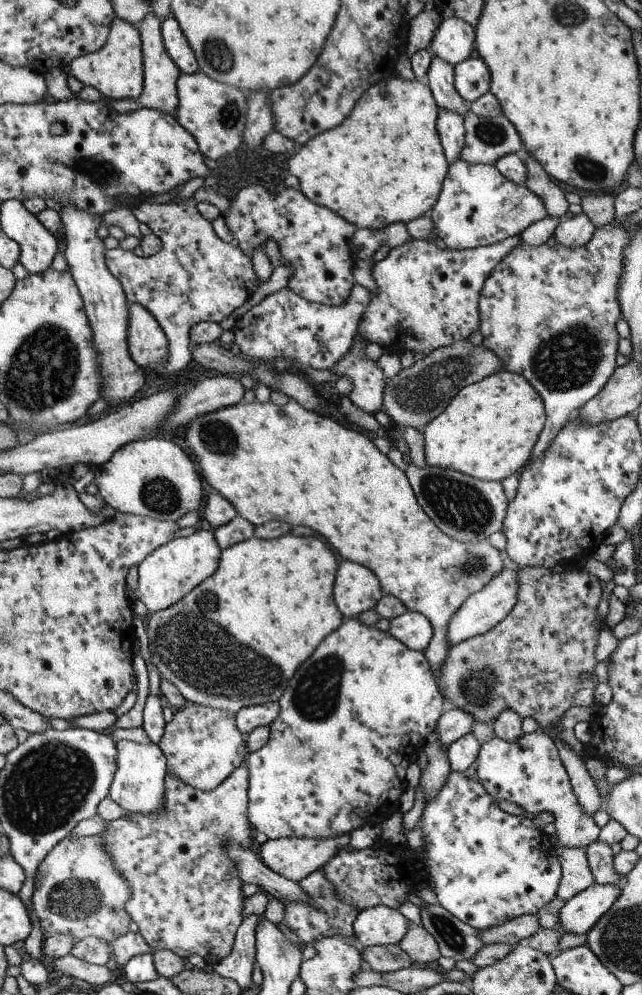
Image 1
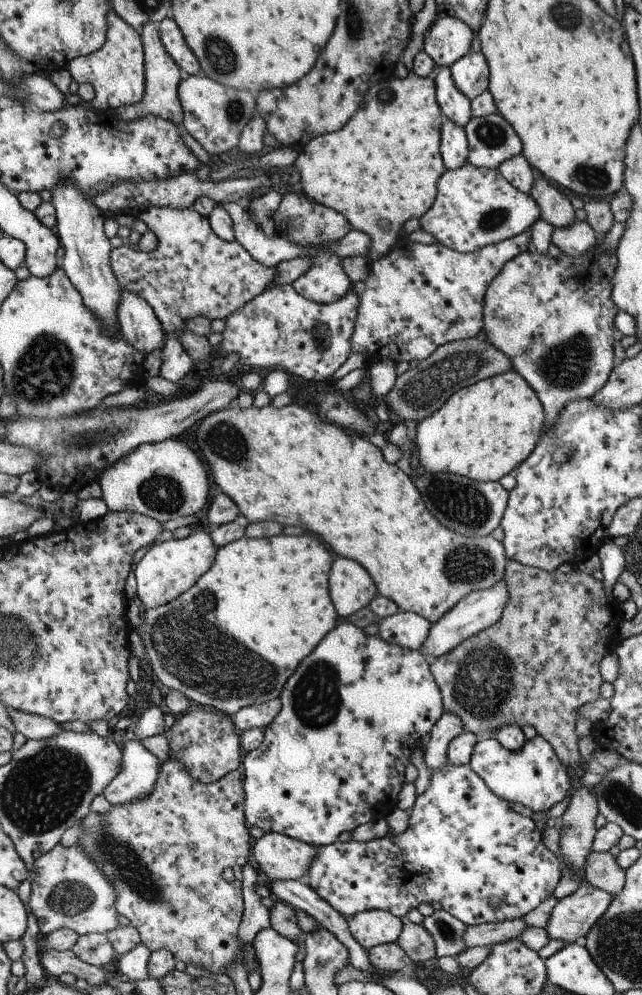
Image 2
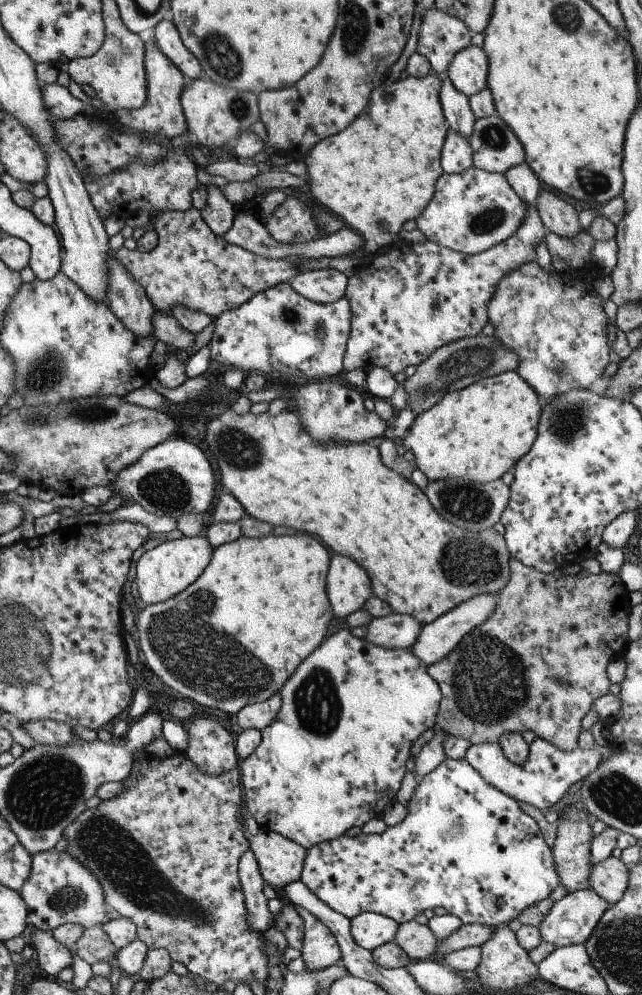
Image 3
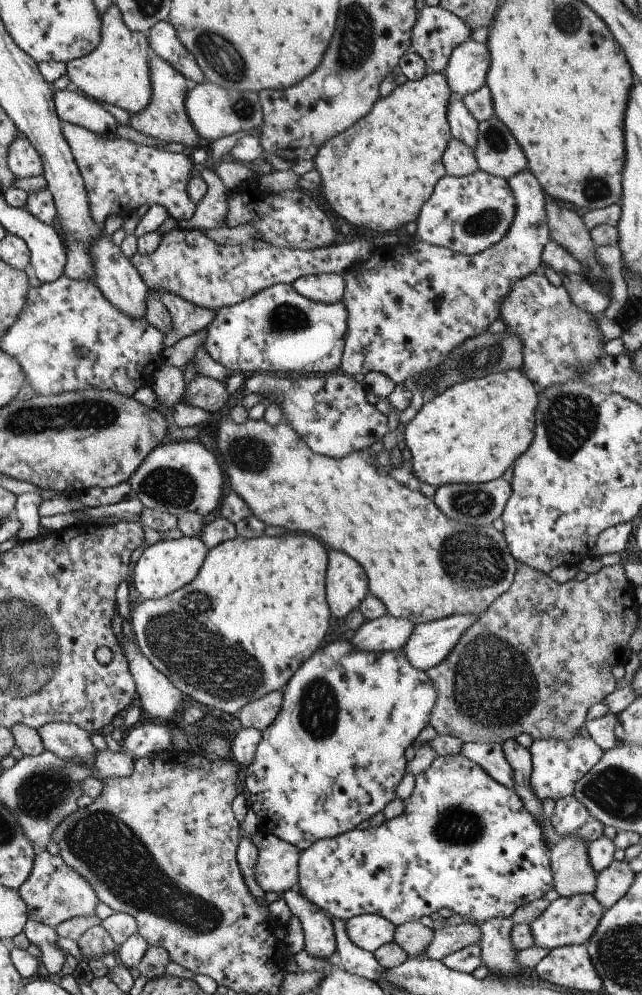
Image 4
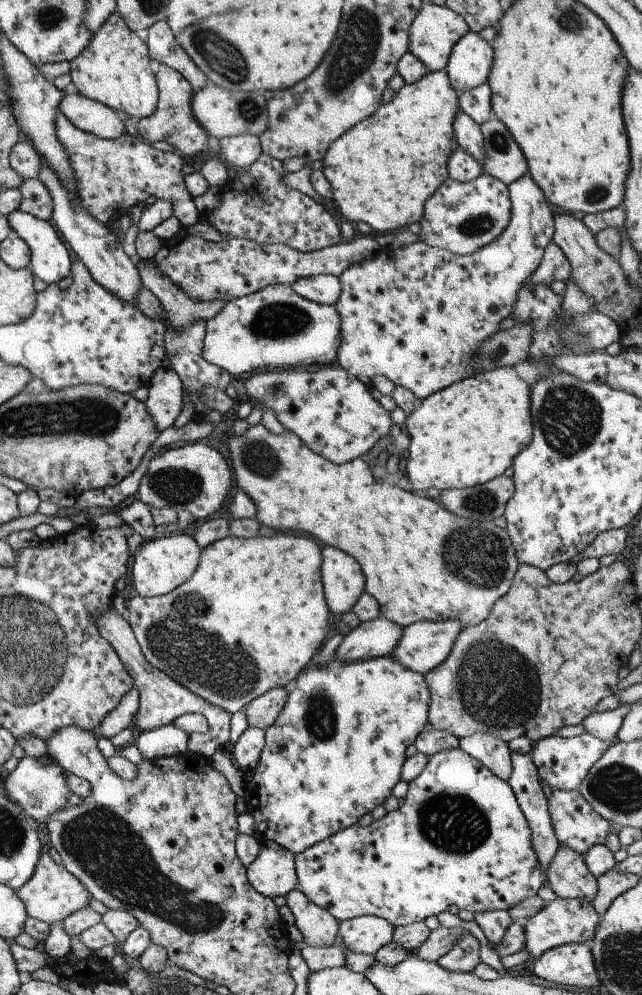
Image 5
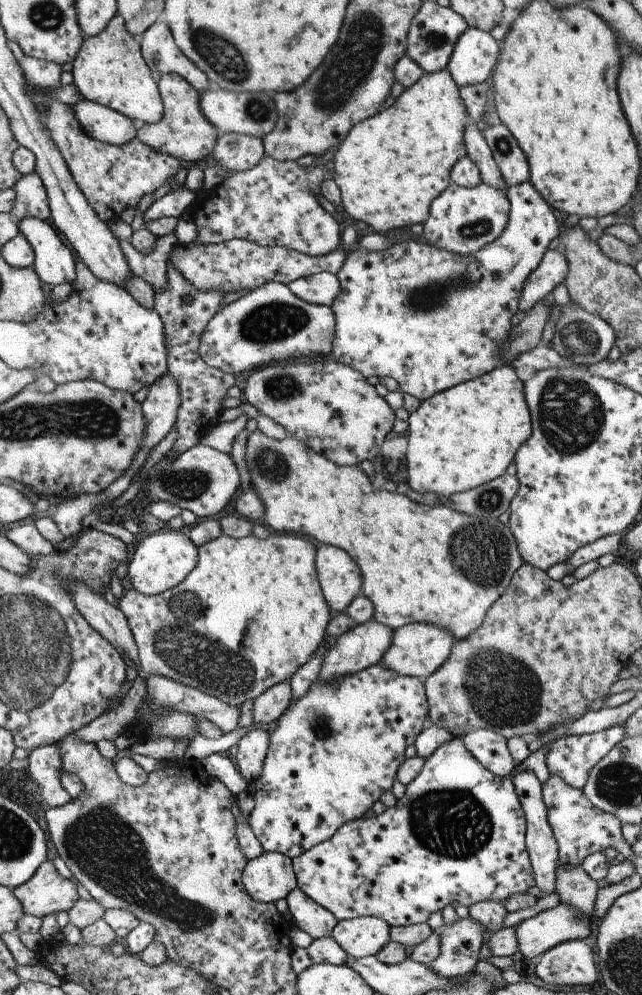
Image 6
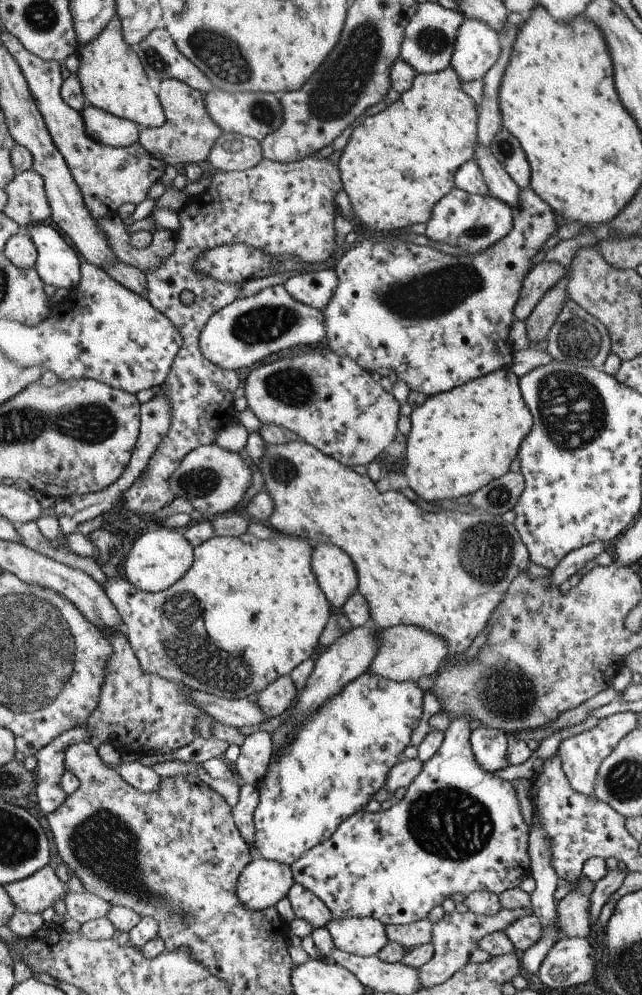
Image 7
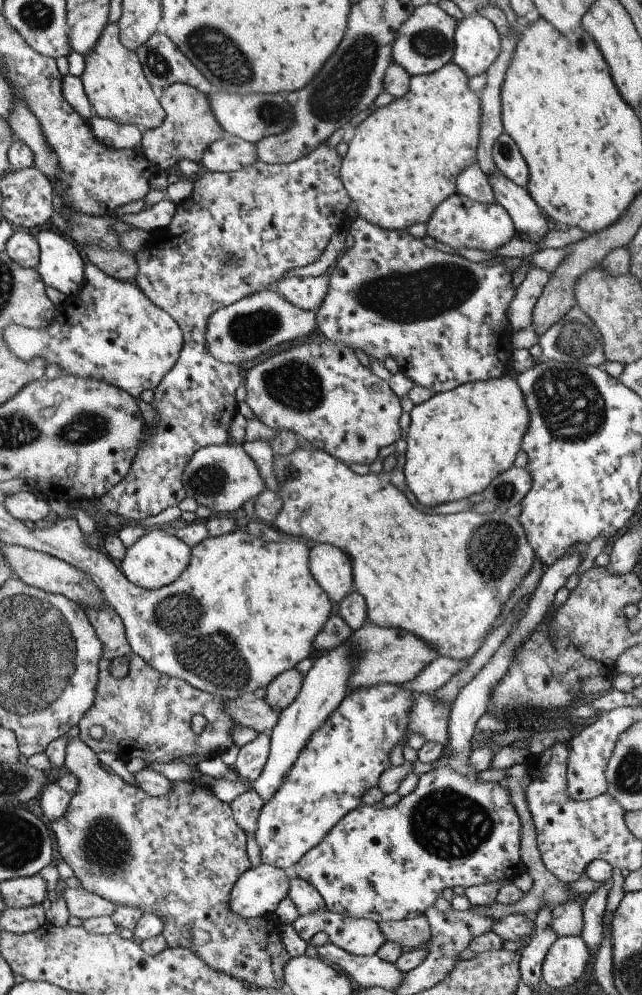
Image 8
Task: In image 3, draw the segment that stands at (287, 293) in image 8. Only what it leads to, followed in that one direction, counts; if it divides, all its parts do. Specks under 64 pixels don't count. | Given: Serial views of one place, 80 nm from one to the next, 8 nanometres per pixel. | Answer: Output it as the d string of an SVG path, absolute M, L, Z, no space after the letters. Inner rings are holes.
M327 267L293 275L288 283L303 298L323 304L335 302L344 296L347 279L340 271Z

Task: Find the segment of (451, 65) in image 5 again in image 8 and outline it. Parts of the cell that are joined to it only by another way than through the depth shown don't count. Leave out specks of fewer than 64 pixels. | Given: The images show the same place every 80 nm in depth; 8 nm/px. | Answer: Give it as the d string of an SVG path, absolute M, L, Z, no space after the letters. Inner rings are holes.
M475 13L463 16L456 22L454 30L454 51L452 52L451 62L456 64L467 78L477 76L481 72L486 72L489 65L497 58L500 51L500 34L487 18Z

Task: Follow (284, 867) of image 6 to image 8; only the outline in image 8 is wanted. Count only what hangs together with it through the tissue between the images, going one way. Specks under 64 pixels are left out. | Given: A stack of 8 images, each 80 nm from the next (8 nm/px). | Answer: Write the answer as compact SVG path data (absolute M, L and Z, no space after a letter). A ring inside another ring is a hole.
M259 862L233 883L229 908L243 918L271 914L287 896L289 881L283 869Z

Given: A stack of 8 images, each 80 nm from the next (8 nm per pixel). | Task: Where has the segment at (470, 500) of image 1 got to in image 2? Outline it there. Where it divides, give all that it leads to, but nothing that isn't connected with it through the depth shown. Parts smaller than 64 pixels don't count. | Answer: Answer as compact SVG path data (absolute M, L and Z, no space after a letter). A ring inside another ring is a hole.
M425 472L419 477L416 475L409 478L418 490L424 507L446 530L452 530L464 537L487 537L500 525L508 492L498 481L479 482L446 472Z

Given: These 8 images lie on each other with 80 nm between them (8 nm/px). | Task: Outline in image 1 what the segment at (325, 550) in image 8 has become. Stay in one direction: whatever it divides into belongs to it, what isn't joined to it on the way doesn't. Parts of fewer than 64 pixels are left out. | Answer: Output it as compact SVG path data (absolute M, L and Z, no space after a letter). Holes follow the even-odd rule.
M341 560L339 562L332 586L332 597L342 616L357 618L361 612L374 608L382 596L379 581L368 568L351 561Z

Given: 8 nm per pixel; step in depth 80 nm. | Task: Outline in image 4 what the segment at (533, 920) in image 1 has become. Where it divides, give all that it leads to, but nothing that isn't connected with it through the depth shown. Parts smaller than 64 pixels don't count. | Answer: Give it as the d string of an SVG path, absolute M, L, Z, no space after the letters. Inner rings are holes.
M473 922L445 925L439 928L435 926L431 942L427 945L423 954L428 959L441 960L448 954L454 953L473 943L477 943L480 936L479 924Z

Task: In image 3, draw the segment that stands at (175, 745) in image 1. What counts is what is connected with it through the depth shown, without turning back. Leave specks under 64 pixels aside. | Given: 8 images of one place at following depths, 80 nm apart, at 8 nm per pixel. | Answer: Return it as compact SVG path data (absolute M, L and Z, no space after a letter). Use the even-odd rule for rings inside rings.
M195 716L180 722L187 735L183 754L204 775L218 775L237 766L234 741L225 727L213 718Z

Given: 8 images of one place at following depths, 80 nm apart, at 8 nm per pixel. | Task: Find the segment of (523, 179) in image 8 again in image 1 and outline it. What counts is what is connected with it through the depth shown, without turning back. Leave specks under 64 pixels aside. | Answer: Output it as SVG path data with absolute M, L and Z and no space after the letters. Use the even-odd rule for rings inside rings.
M467 110L463 122L464 141L458 158L469 164L493 165L507 153L519 154L523 148L517 131L501 113L480 117Z

